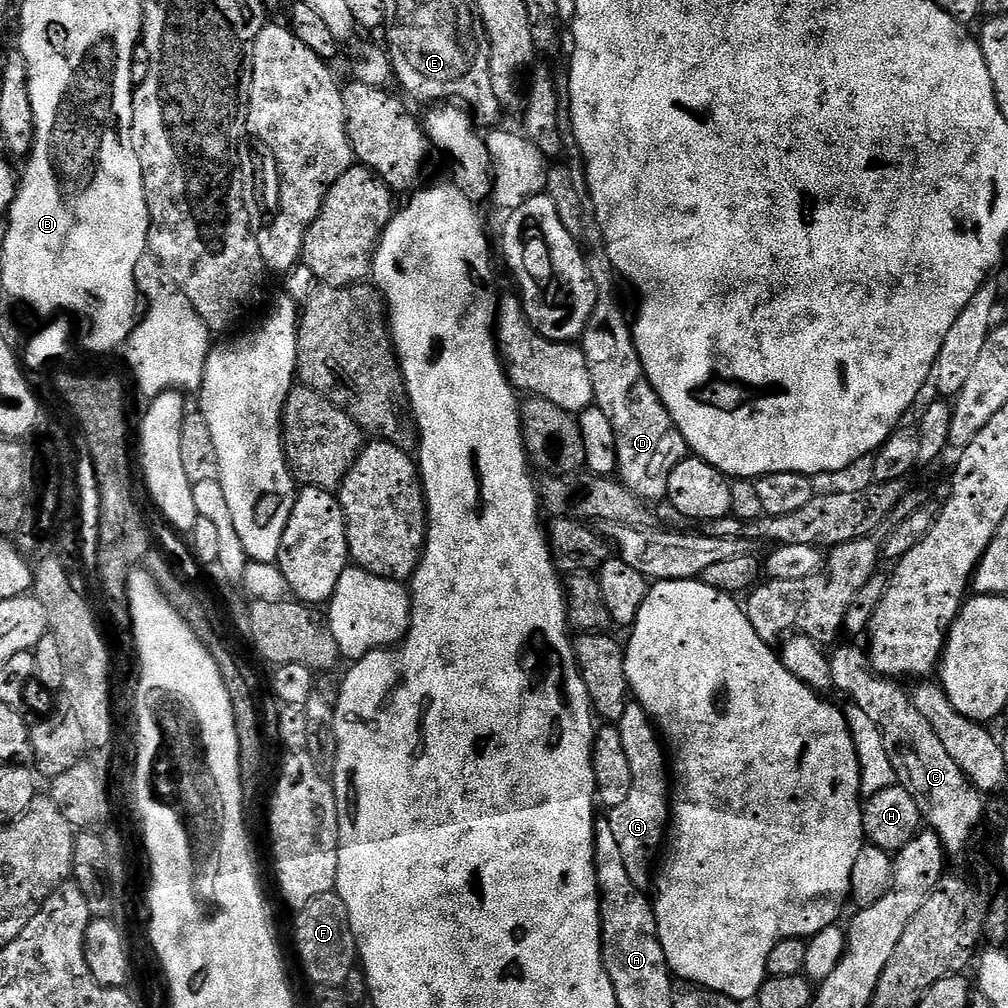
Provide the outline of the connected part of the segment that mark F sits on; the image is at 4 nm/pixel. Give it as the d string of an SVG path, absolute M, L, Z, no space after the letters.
M333 890L314 898L296 916L296 952L304 963L304 972L316 986L340 986L358 964L356 935L352 933L346 906Z

